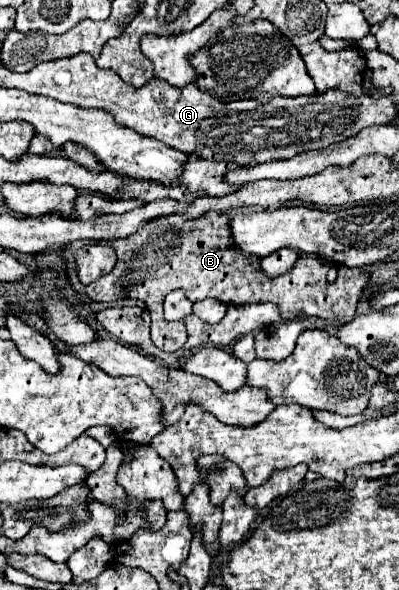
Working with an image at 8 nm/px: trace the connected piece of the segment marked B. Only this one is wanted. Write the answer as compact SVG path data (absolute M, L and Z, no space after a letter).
M235 209L235 211L209 211L205 215L199 215L195 219L191 219L191 223L187 223L187 231L183 231L183 235L179 235L179 247L175 247L175 227L171 227L171 255L167 255L167 251L163 251L163 247L167 247L167 239L163 239L163 235L151 235L151 231L155 231L155 227L151 227L151 223L147 223L147 227L139 229L135 235L127 237L127 239L117 239L115 241L115 251L119 251L117 255L117 263L119 267L113 267L111 273L103 275L101 279L97 279L95 283L83 287L77 279L77 275L71 279L71 287L77 293L85 293L91 301L103 301L103 303L111 303L111 301L119 301L119 299L139 299L145 303L145 309L151 313L151 339L153 343L167 351L179 351L187 340L187 331L181 321L167 321L161 315L163 309L163 299L167 297L167 293L171 293L173 289L183 289L189 301L203 301L207 297L213 297L221 303L227 305L245 305L245 303L275 303L279 307L279 313L283 319L297 319L299 315L307 315L307 317L319 317L319 319L327 319L333 323L349 323L355 317L355 307L357 301L369 281L369 273L363 273L361 269L349 269L343 265L337 265L339 275L335 283L327 281L327 271L333 263L325 263L319 261L319 257L313 255L301 255L295 263L295 267L279 277L269 277L261 271L261 257L257 255L249 255L249 253L239 253L233 245L233 237L231 237L231 219L237 213L243 213L245 209Z

